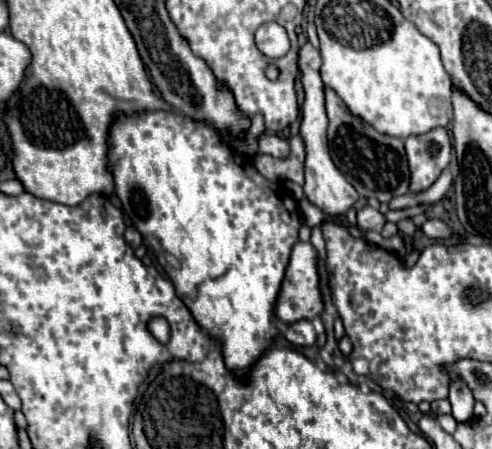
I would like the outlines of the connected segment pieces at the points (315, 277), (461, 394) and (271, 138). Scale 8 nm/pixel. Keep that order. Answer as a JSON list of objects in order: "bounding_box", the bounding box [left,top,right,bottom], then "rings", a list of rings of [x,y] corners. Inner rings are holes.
[{"bounding_box":[276,241,324,325],"rings":[[[298,241],[292,247],[292,255],[290,255],[290,263],[288,263],[288,269],[286,269],[286,277],[284,277],[282,287],[280,287],[280,295],[278,295],[278,301],[276,301],[276,317],[282,323],[292,325],[292,323],[302,321],[302,319],[320,317],[322,313],[324,313],[324,303],[322,303],[322,293],[320,293],[318,253],[312,247],[312,243]]]},{"bounding_box":[448,381,474,423],"rings":[[[454,381],[450,385],[450,395],[448,401],[452,405],[452,417],[458,423],[466,423],[474,417],[472,409],[474,409],[474,397],[470,393],[470,389],[462,383],[462,381]]]},{"bounding_box":[258,133,290,159],"rings":[[[268,133],[260,135],[258,147],[260,147],[260,153],[266,153],[266,155],[272,155],[272,157],[278,157],[278,159],[286,159],[290,155],[288,141],[284,141],[278,135],[268,135]]]}]

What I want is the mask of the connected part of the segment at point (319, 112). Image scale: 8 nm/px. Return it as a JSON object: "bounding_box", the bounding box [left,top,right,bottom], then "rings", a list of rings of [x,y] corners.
{"bounding_box":[298,43,360,217],"rings":[[[306,43],[300,49],[298,65],[300,65],[300,71],[302,71],[302,85],[304,85],[304,93],[306,93],[306,99],[304,99],[304,105],[302,105],[304,119],[302,119],[302,125],[300,125],[302,139],[306,141],[306,183],[302,187],[304,189],[304,197],[312,205],[322,209],[324,215],[340,217],[340,215],[348,213],[348,209],[358,201],[360,195],[346,181],[346,177],[342,177],[342,173],[332,163],[330,153],[328,153],[328,141],[326,141],[326,125],[328,125],[328,121],[326,121],[326,109],[324,109],[324,83],[320,79],[320,65],[322,65],[320,53],[310,43]]]}

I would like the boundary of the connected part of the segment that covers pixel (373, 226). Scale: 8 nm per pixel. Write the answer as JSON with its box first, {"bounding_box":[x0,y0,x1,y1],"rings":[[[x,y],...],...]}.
{"bounding_box":[358,205,386,231],"rings":[[[366,205],[366,207],[358,213],[358,225],[360,225],[360,229],[364,229],[364,231],[382,231],[384,223],[386,223],[384,215],[382,215],[378,209],[370,207],[370,205]]]}

